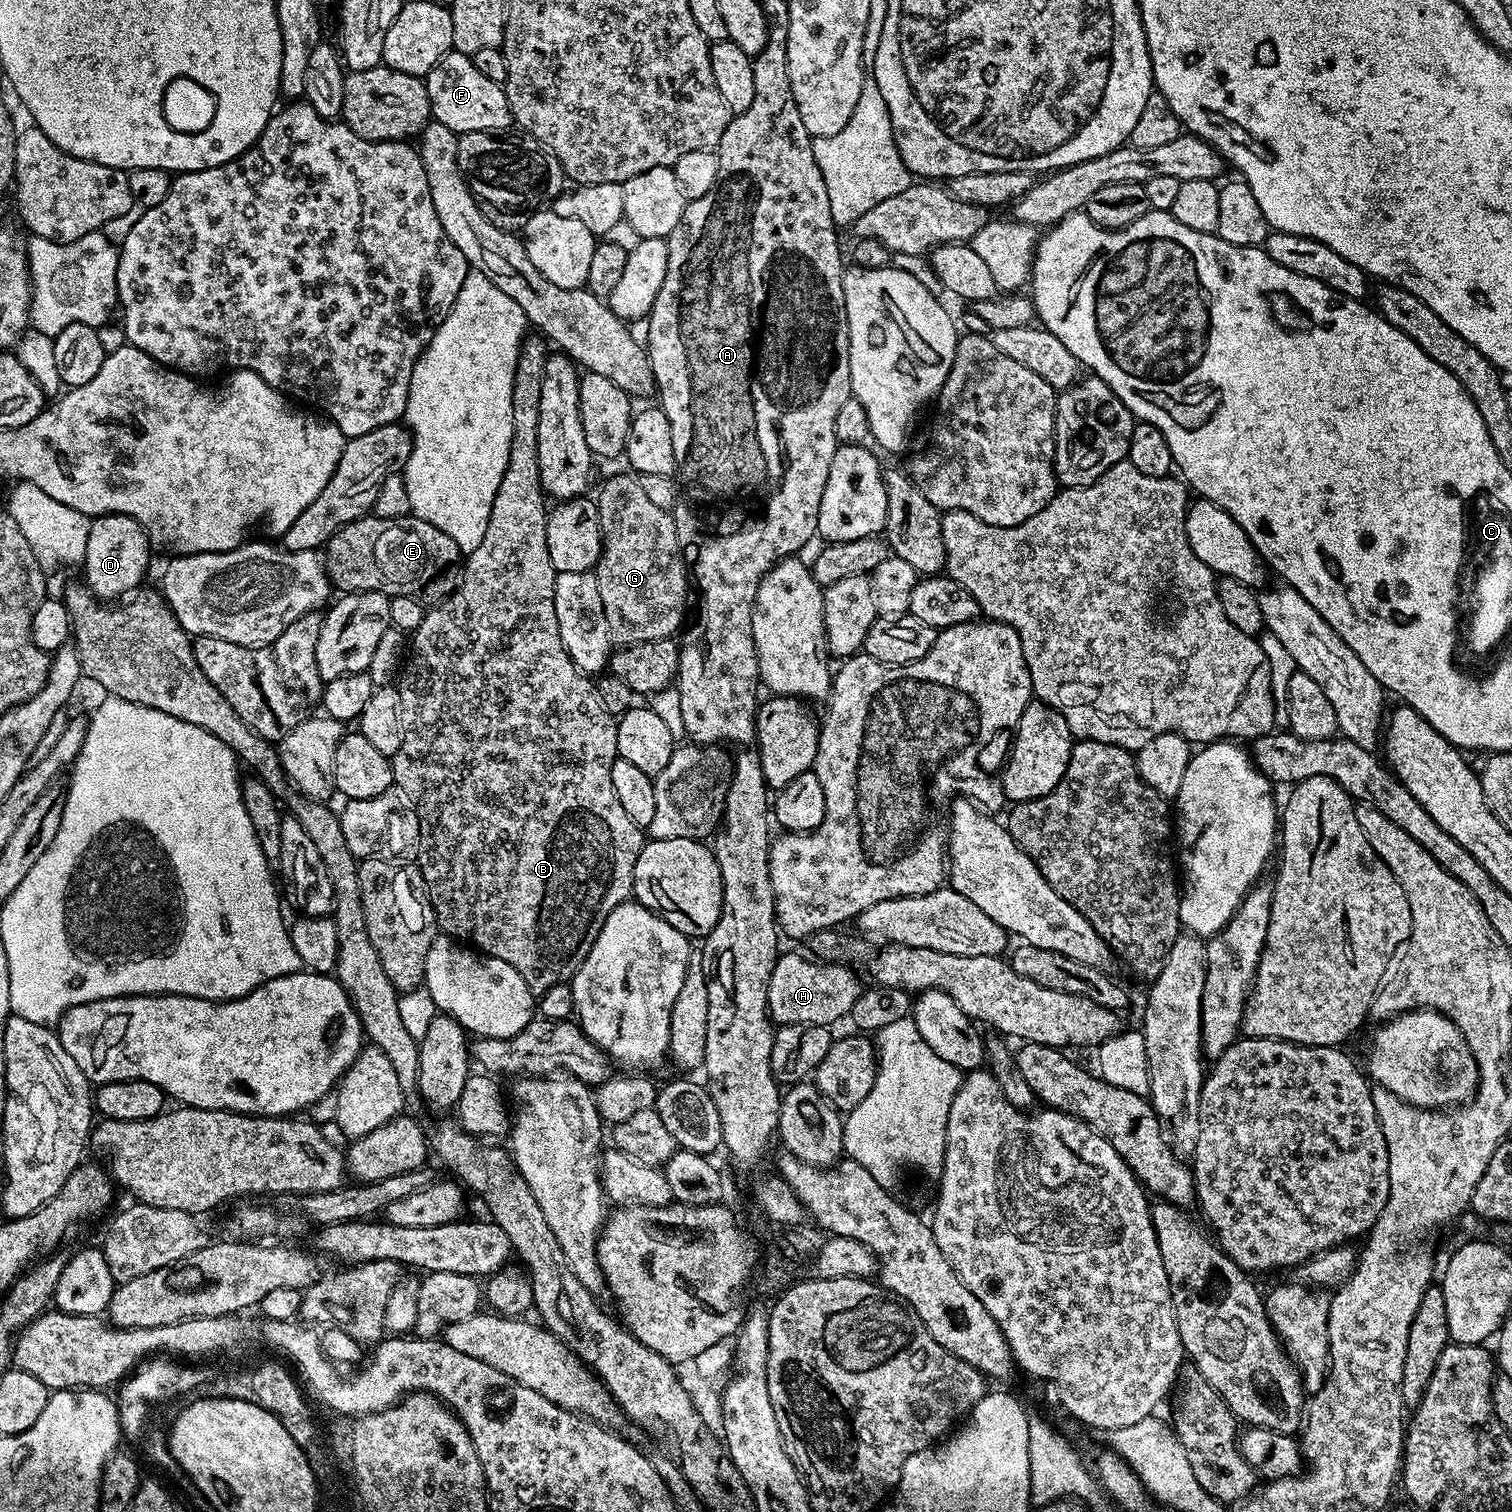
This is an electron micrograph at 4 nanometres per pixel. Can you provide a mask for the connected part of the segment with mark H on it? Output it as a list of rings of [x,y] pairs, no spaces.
[[[788,952],[779,957],[770,974],[768,983],[768,1014],[773,1025],[781,1024],[827,1024],[835,1025],[835,1020],[840,1020],[849,1015],[854,1002],[860,996],[862,983],[851,972],[849,965],[844,962],[817,962],[807,955],[799,956],[796,952]]]

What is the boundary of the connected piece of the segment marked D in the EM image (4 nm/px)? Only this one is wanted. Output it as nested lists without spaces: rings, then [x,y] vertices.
[[[106,514],[95,517],[90,523],[90,534],[86,538],[86,554],[82,565],[83,583],[92,591],[97,600],[119,601],[135,593],[143,585],[140,583],[148,572],[152,552],[154,553],[154,548],[146,530],[133,516]]]

